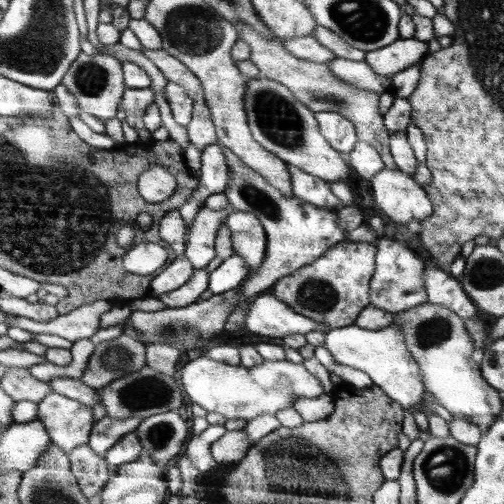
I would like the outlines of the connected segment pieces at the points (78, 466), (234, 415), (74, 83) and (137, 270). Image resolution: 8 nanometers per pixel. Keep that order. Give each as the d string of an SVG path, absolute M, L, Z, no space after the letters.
M88 444L72 449L68 455L72 460L72 471L77 477L82 494L87 499L96 496L111 476L105 457L94 452Z
M200 356L180 369L180 382L186 398L199 404L207 412L217 412L227 420L251 421L259 414L275 415L283 408L290 408L297 398L316 398L324 394L322 382L302 364L286 360L266 360L252 368L229 365L208 356Z
M81 52L77 60L70 65L61 84L65 84L73 96L78 99L80 111L97 116L102 120L110 120L117 116L123 92L127 87L124 81L124 64L121 60L103 52L92 55Z
M140 241L123 255L123 267L133 274L151 275L164 267L168 255L164 245Z

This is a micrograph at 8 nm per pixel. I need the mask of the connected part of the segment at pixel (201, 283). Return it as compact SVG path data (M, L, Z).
M205 268L195 269L192 278L182 284L180 288L160 294L160 299L168 307L187 307L189 304L196 303L202 293L209 288L209 274Z

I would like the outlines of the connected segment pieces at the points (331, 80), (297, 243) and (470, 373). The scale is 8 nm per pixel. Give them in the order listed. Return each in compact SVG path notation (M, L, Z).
M242 21L237 24L237 32L239 32L239 39L246 42L250 47L249 61L259 68L261 74L289 88L294 98L313 113L322 111L337 112L350 120L350 122L353 122L357 130L357 141L368 142L371 146L374 146L380 154L386 169L398 170L398 166L394 163L390 153L390 135L388 135L388 131L384 127L383 114L380 114L379 111L378 93L359 89L341 78L335 77L326 63L320 64L296 58L284 48L284 45L281 45L280 41L264 38L256 33L255 30L243 28Z
M220 143L222 155L228 165L228 184L223 194L235 209L254 214L267 238L266 256L260 267L248 276L239 286L242 300L256 297L263 292L271 291L280 278L290 276L295 270L309 265L320 258L331 246L344 241L350 231L338 227L336 210L318 208L312 204L300 201L294 196L286 197L278 188L271 186L260 174L251 170Z
M426 301L414 308L395 313L392 325L398 325L402 329L408 352L411 352L411 356L418 363L425 392L432 395L436 402L440 403L453 415L476 418L476 416L496 417L500 414L503 393L490 386L483 379L478 367L473 364L471 356L475 348L466 330L463 318L460 318L453 310L442 304L432 304Z

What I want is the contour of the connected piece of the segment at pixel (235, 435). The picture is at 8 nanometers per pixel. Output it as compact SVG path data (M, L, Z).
M244 430L226 432L216 442L212 442L211 455L220 467L232 466L240 462L252 446Z

